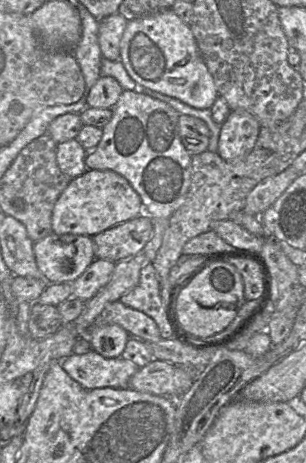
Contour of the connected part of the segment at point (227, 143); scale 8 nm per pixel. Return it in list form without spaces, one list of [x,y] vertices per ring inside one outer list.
[[[244,109],[231,110],[221,125],[218,154],[225,160],[243,158],[254,148],[259,121]]]

